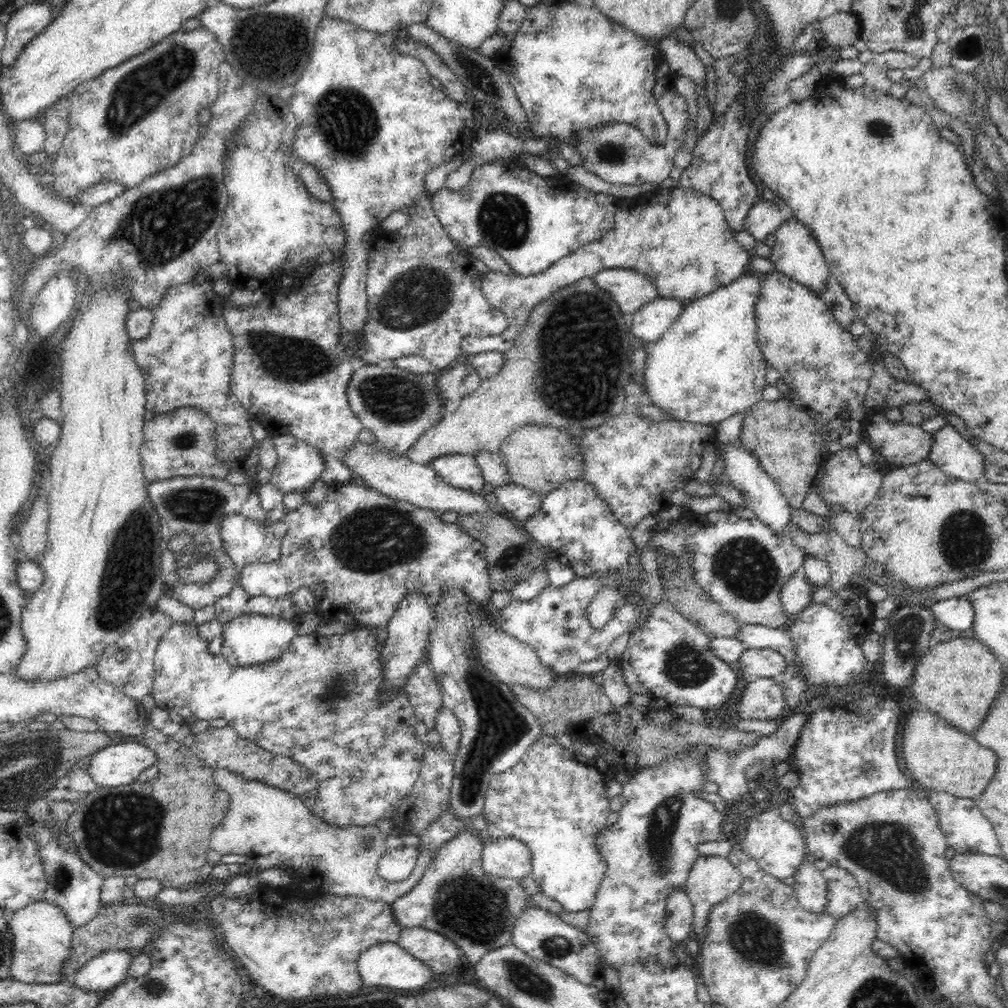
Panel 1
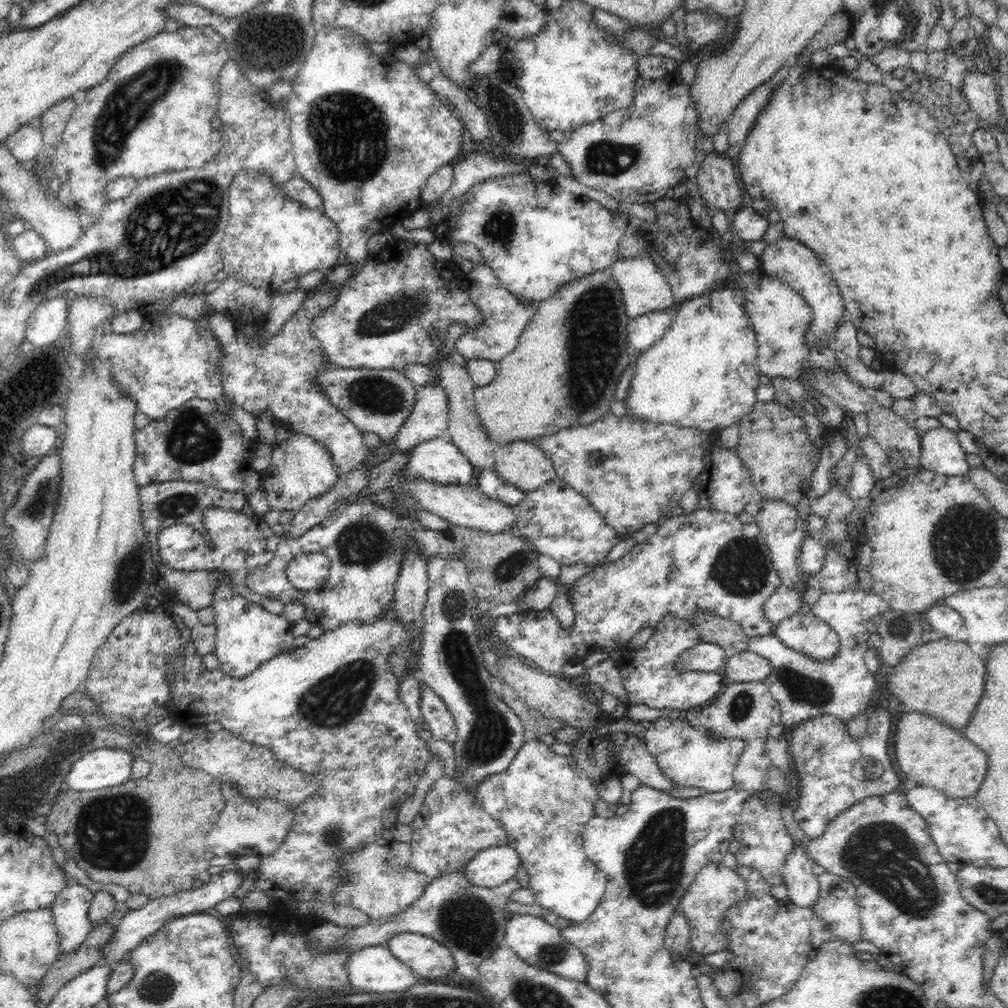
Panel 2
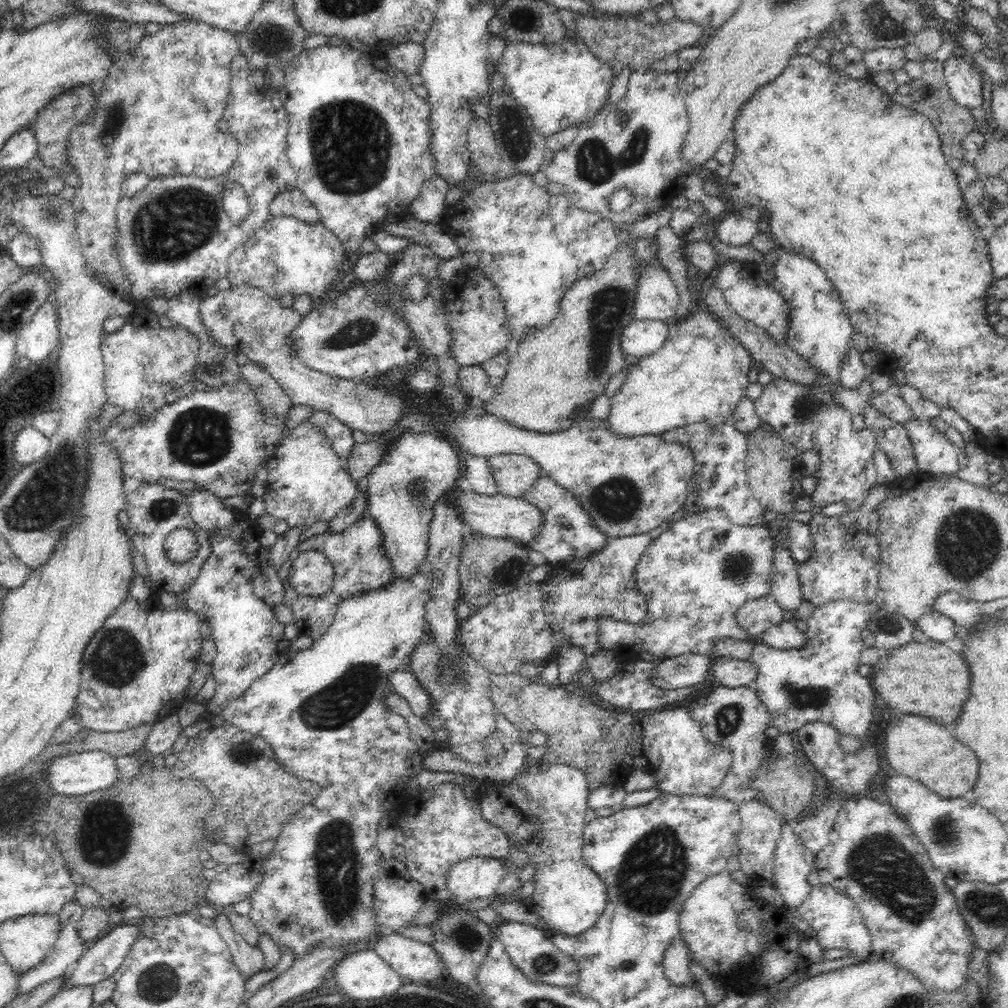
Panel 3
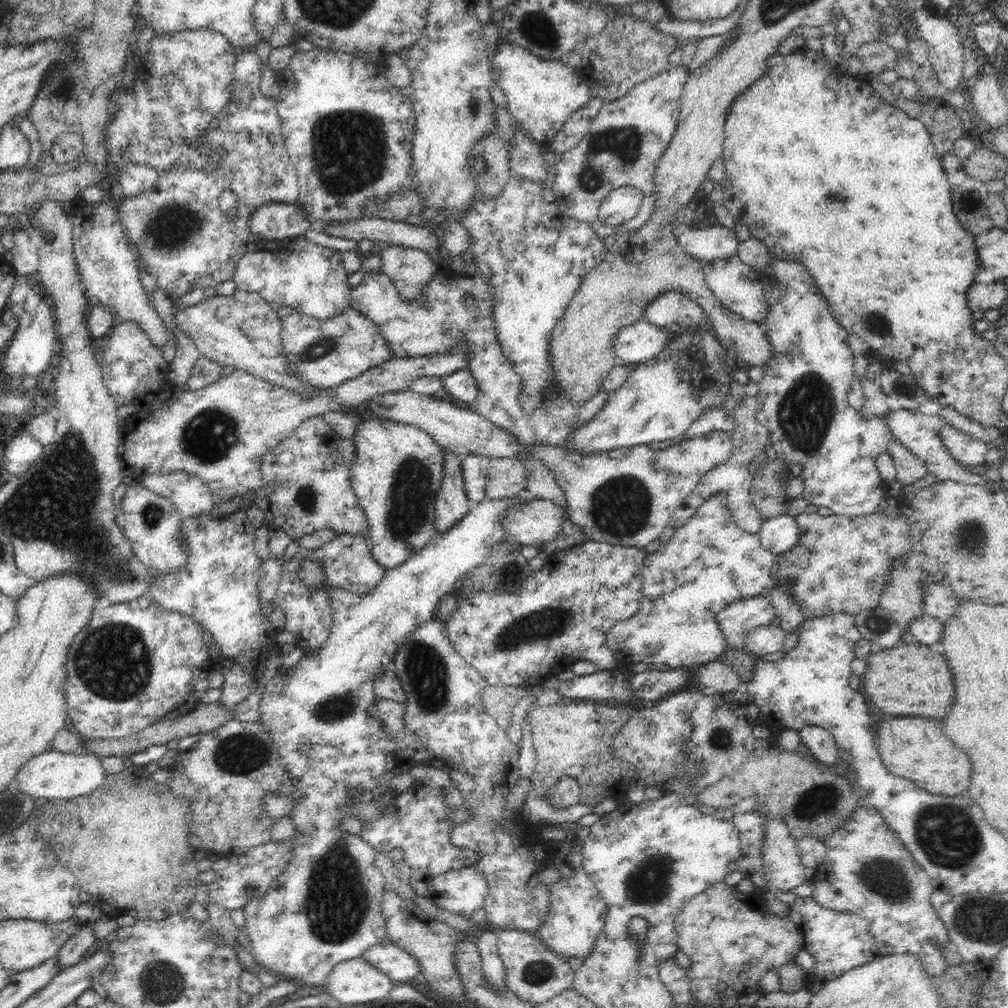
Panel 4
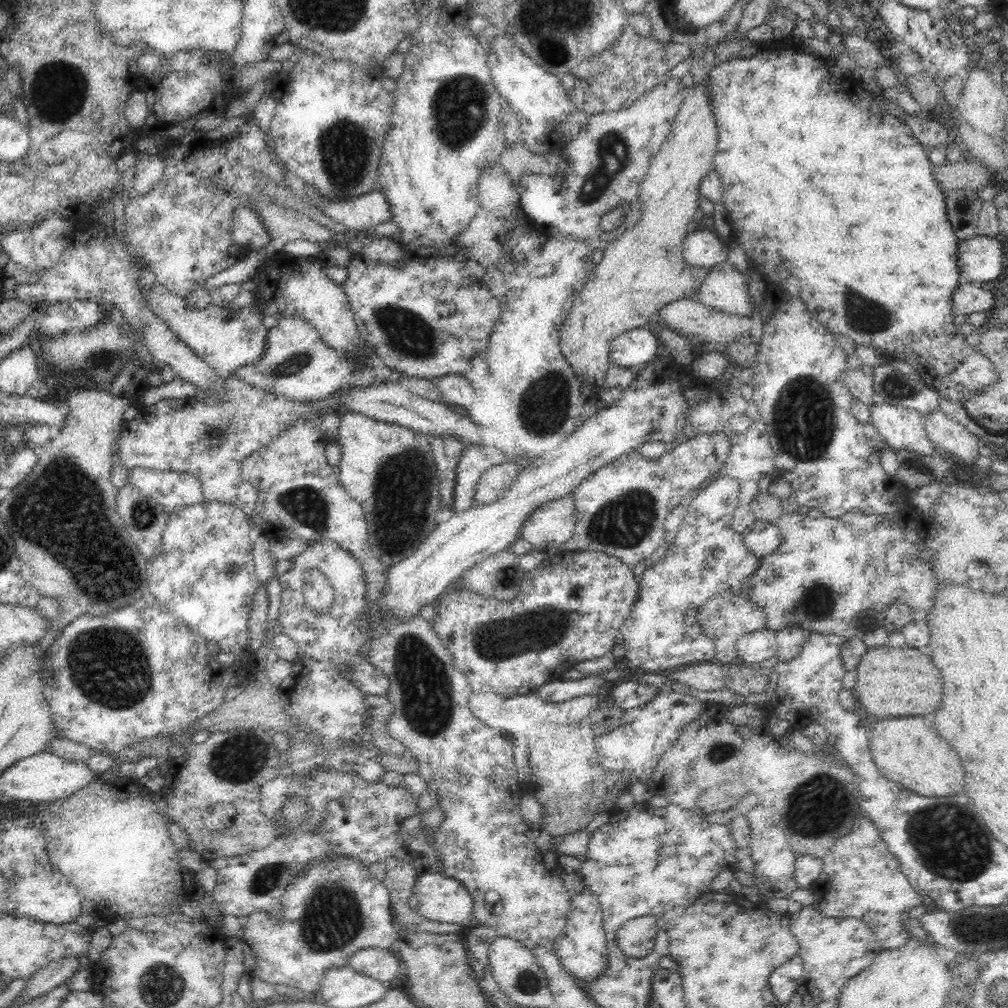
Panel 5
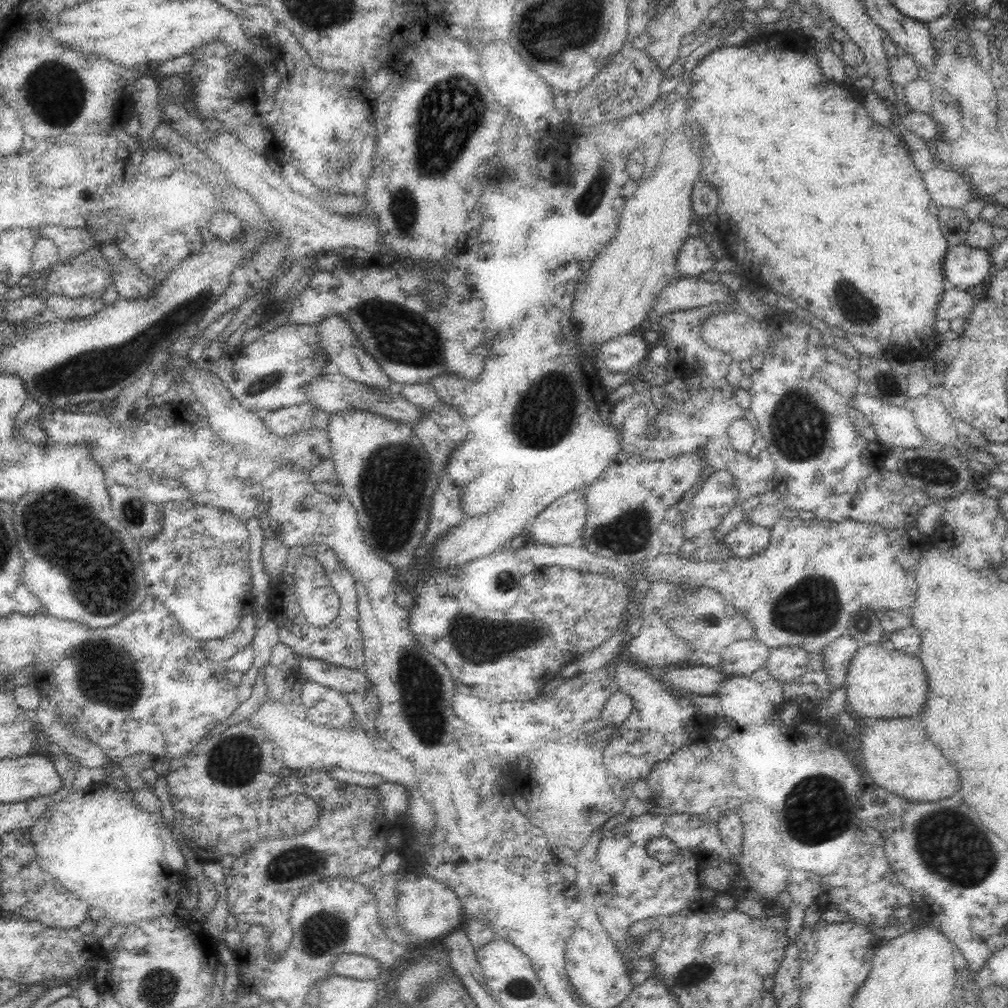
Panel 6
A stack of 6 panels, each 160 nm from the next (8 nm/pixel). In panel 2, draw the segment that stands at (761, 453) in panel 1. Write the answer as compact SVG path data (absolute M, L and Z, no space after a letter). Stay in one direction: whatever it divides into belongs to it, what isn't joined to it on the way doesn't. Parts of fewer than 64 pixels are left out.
M775 401L756 402L738 424L737 454L749 470L757 496L781 500L795 507L802 497L807 496L812 473L816 470L821 455L810 443L804 419Z

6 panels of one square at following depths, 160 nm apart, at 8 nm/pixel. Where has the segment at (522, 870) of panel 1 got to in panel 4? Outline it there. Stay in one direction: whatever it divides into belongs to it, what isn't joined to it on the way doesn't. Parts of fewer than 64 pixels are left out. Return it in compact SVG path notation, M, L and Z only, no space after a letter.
M474 866L450 869L430 879L429 897L439 908L470 916L483 905L487 893L486 874Z

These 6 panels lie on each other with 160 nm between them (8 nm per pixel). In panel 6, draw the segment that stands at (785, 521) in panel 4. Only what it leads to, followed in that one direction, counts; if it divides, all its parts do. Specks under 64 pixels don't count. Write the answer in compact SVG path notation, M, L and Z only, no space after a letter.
M746 519L721 538L734 557L751 557L766 550L770 536L770 528L758 526L756 522Z

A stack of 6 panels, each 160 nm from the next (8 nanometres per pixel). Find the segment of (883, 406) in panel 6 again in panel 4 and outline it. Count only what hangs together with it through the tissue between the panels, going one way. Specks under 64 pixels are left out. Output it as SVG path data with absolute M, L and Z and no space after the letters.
M902 409L890 411L885 419L887 427L892 431L893 438L897 438L910 452L913 452L920 460L924 461L929 474L936 476L937 481L953 480L967 485L985 485L989 482L985 474L972 474L966 471L965 465L954 460L941 441L939 433L922 425L920 415Z

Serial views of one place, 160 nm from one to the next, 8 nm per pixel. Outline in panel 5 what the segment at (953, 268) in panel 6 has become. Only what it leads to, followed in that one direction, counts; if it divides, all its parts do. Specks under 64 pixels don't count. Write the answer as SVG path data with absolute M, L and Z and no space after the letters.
M976 235L960 241L958 269L960 283L990 285L1005 275L1003 256L1006 250L998 238Z

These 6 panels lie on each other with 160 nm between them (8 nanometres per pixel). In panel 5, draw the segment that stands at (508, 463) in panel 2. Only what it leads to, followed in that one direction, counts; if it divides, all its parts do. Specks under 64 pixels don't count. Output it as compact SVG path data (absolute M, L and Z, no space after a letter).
M513 464L490 466L486 472L482 473L475 486L475 504L488 504L500 500L506 496L507 490L512 486L516 477L516 466Z

